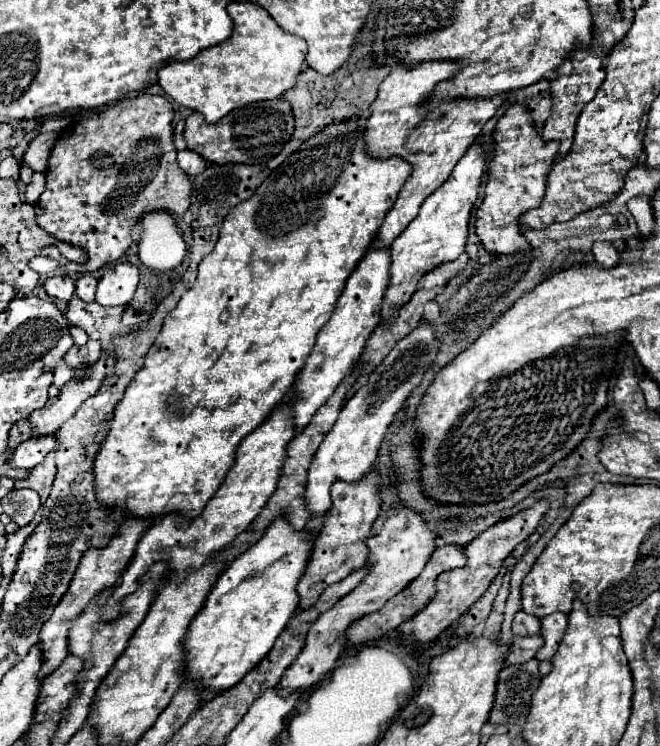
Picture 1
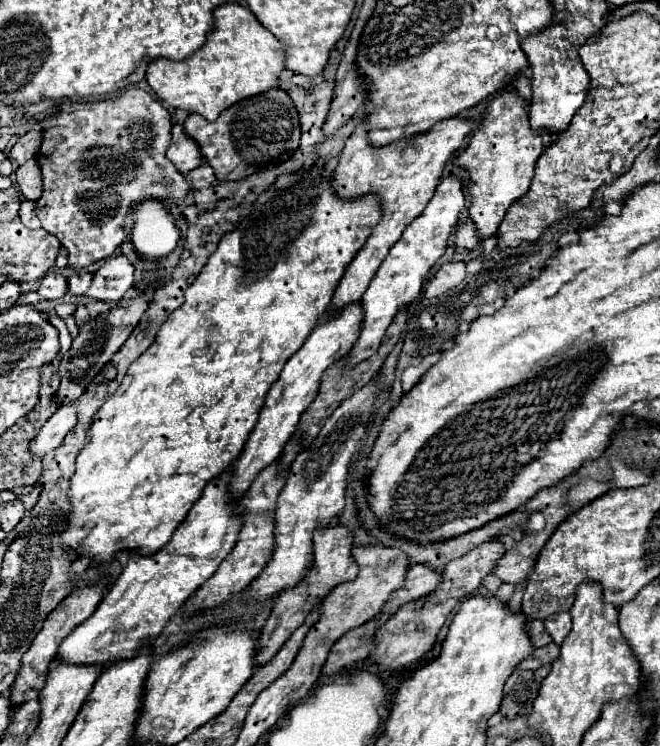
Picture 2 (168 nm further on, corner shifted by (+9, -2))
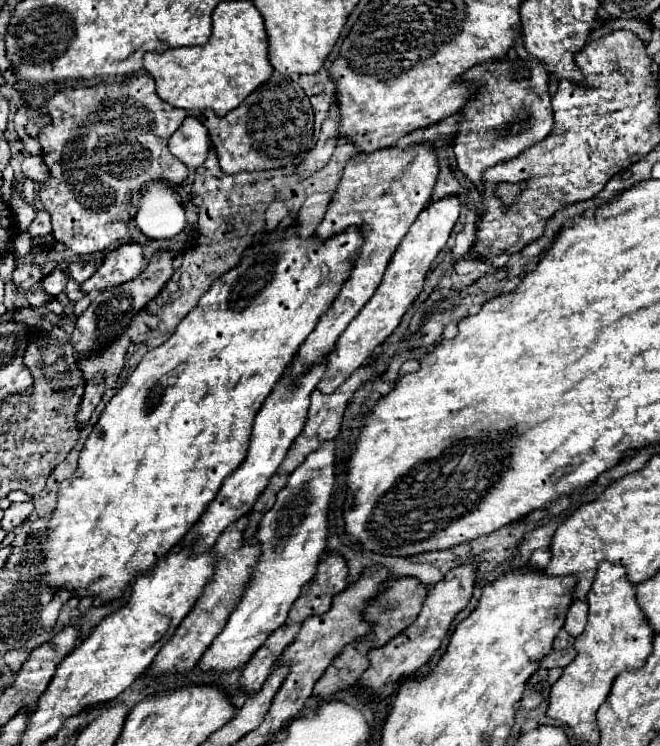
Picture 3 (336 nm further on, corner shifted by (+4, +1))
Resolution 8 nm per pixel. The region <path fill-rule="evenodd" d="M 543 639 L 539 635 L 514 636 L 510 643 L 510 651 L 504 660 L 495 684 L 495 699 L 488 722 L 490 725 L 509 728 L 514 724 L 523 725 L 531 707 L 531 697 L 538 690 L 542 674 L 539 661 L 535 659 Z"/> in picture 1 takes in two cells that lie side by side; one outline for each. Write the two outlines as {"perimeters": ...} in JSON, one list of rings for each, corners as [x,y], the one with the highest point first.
{"perimeters":[[[[539,635],[514,636],[510,643],[510,651],[505,664],[522,664],[535,658],[538,649],[542,647],[543,639]]],[[[535,658],[522,664],[504,663],[495,684],[495,699],[487,723],[506,728],[514,724],[523,725],[531,707],[531,697],[538,690],[541,679],[539,661]]]]}

